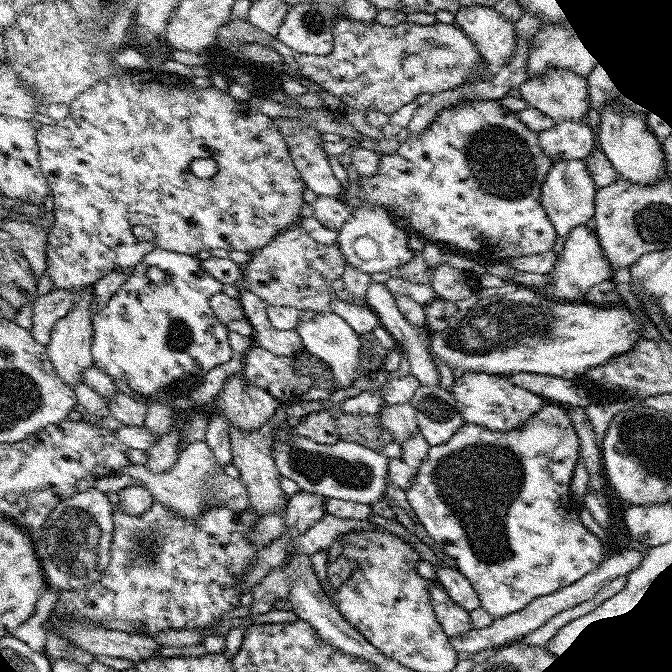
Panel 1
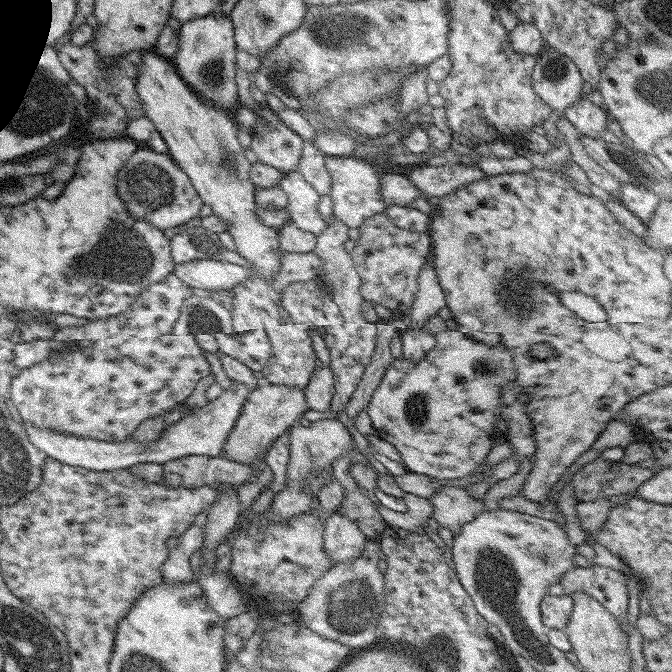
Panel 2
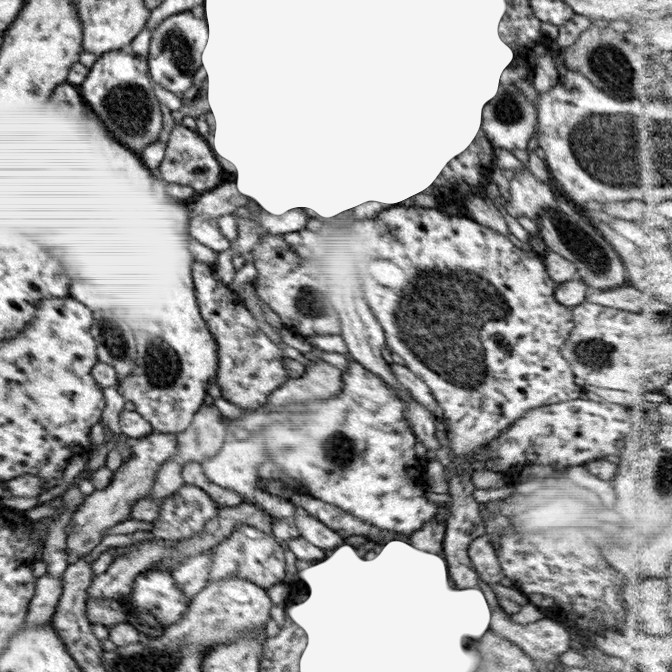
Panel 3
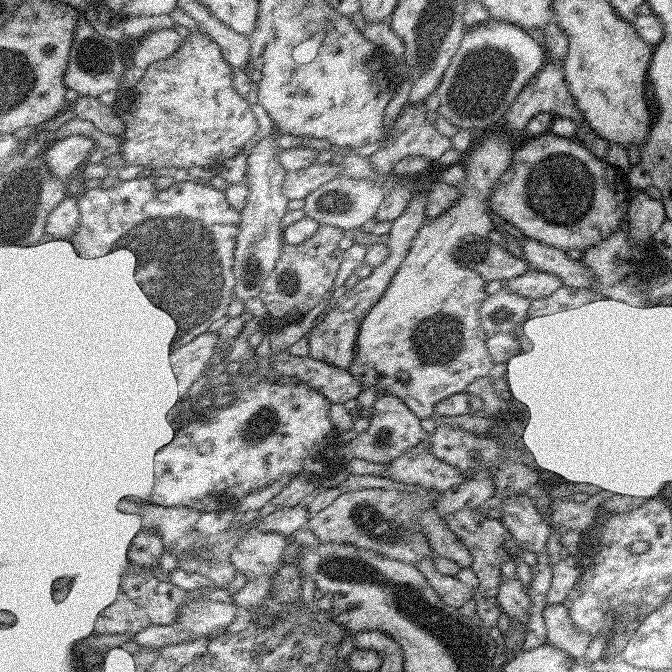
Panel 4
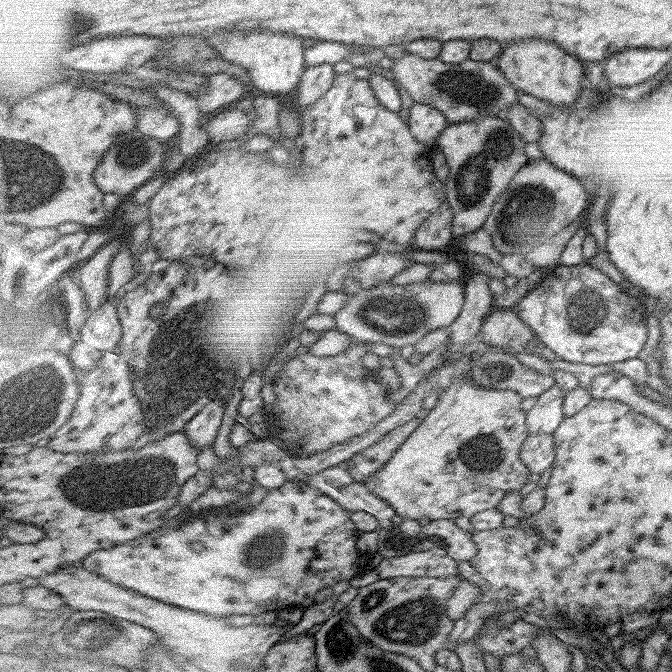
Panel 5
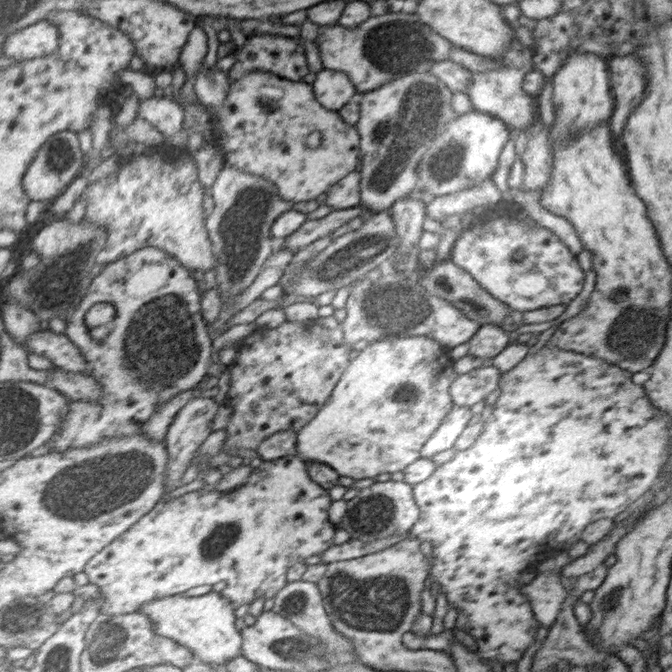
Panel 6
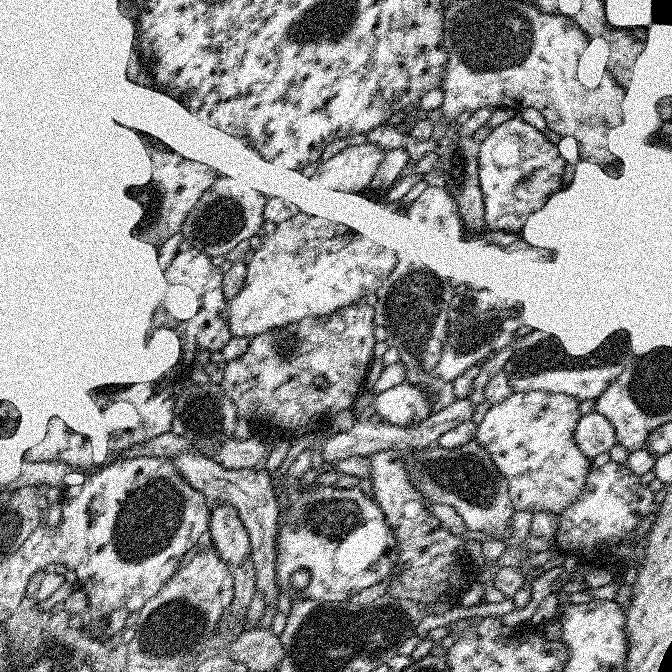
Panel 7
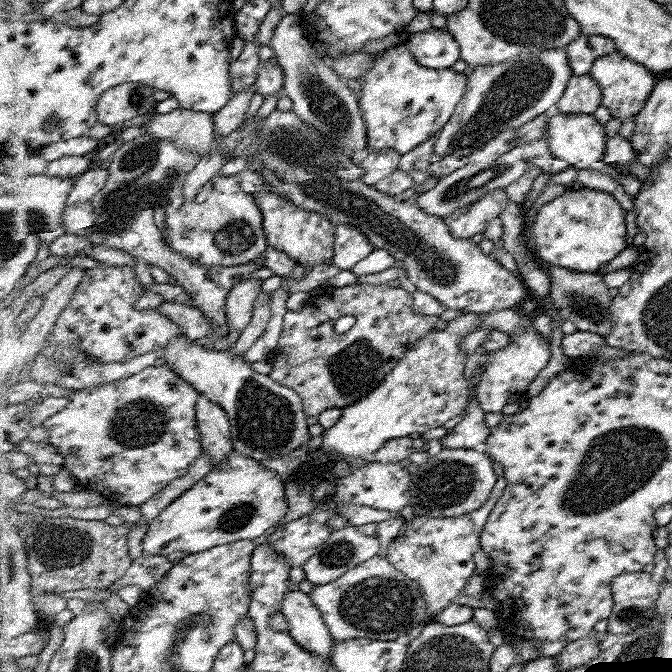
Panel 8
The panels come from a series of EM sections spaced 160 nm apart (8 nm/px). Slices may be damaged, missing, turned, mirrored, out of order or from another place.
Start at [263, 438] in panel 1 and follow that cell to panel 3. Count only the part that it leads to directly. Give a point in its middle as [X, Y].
[101, 510]

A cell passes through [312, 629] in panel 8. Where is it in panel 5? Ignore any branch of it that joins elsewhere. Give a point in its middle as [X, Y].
[226, 651]

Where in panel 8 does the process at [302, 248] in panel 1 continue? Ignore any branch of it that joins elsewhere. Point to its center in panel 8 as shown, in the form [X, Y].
[327, 370]

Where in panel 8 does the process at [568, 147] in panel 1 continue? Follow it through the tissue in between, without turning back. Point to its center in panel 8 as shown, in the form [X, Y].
[434, 48]

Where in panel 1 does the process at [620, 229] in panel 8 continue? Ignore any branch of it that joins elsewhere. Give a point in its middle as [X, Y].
[497, 404]

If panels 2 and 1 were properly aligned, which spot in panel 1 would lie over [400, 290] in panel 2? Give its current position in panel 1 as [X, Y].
[263, 282]

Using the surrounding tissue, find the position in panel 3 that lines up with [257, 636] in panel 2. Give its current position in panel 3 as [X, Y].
[129, 656]

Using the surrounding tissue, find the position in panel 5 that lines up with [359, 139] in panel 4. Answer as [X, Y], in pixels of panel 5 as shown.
[403, 243]

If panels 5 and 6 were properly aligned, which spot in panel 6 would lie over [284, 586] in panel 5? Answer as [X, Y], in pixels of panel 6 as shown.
[248, 555]

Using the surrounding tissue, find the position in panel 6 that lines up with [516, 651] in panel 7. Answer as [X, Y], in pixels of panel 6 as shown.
[114, 76]

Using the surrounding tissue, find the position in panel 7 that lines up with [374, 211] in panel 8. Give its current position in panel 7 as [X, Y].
[433, 399]

